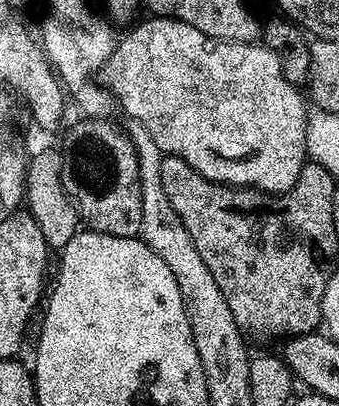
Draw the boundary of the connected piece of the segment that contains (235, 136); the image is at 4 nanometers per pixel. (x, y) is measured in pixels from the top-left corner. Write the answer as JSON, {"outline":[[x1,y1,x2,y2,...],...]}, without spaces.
{"outline":[[151,16,148,19,148,22,133,27,124,38,122,35,118,39,113,56,103,64,101,71,102,85,111,91,121,110,128,114,128,119,140,122,149,132,149,136,153,136,153,140,157,140,157,148,161,148,164,155,185,160,185,164,189,164,189,168,193,168,210,182,219,182,222,186,250,188,268,196,278,196,286,190,293,189,308,161,307,116,309,106,305,101,304,91,300,87,294,86,285,76,285,72,281,68,281,60,277,60,274,52,258,41,223,42,220,38,205,36,205,32,197,32,197,28,193,28,193,24,185,24,180,18]]}

